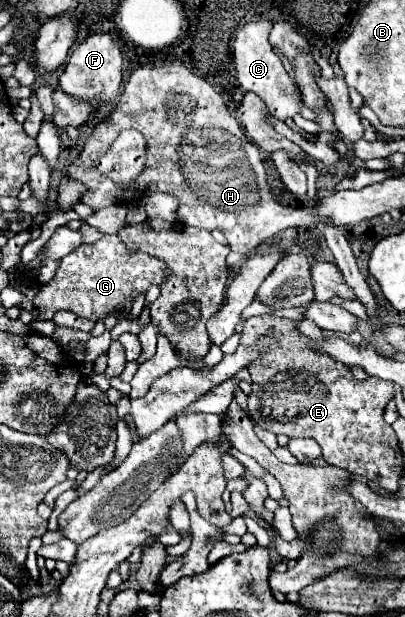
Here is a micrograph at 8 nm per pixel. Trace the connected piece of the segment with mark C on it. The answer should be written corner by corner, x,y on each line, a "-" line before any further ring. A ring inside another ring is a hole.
256,21
256,23
246,23
246,27
242,27
236,35
234,41
234,65
236,65
236,75
240,85
246,91
256,93
268,107
268,111
276,117
276,119
288,119
294,117
296,113
300,113
300,97
298,91
292,83
292,79
288,77
284,65
280,63
278,55
274,53
270,41
268,41
268,33
272,29
272,21

